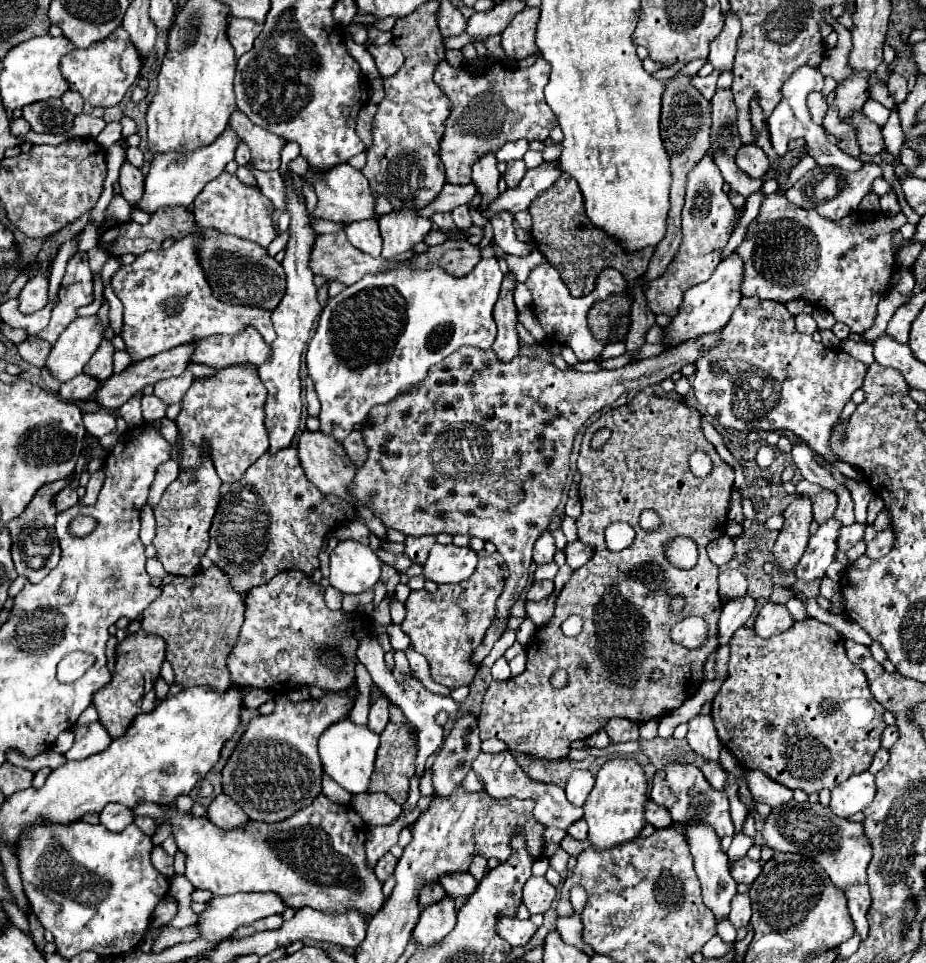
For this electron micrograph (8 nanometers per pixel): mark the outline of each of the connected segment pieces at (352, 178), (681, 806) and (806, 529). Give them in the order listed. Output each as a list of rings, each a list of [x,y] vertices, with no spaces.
[[[340,163],[332,169],[324,171],[322,175],[310,173],[310,169],[308,169],[306,181],[314,187],[314,193],[318,197],[318,203],[316,203],[314,211],[310,213],[312,219],[330,219],[330,221],[336,221],[336,223],[352,223],[352,221],[374,217],[376,197],[372,195],[366,177],[358,169],[350,167],[348,163]]]
[[[668,763],[662,771],[656,773],[652,793],[652,801],[666,807],[672,815],[672,821],[676,825],[690,825],[690,823],[706,823],[710,825],[718,837],[734,835],[734,825],[730,819],[730,803],[728,795],[724,791],[716,791],[708,785],[702,771],[694,765],[680,765],[680,763]]]
[[[806,495],[796,497],[784,511],[784,527],[774,545],[774,563],[790,571],[806,551],[812,523],[812,501]]]

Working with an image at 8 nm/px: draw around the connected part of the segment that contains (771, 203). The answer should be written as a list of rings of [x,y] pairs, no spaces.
[[[764,195],[758,217],[750,223],[744,241],[734,251],[744,261],[744,281],[740,291],[746,297],[760,297],[780,303],[788,303],[792,299],[818,303],[818,307],[828,309],[836,321],[846,323],[852,333],[864,333],[874,325],[876,305],[882,295],[890,291],[894,271],[898,271],[896,255],[892,253],[892,233],[904,223],[906,217],[902,213],[886,215],[882,211],[856,211],[834,223],[818,217],[814,211],[790,205],[784,195]]]

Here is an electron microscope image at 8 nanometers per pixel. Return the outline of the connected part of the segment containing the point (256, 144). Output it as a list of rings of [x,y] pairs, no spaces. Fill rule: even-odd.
[[[242,111],[232,113],[230,127],[250,147],[252,151],[250,163],[258,171],[274,171],[280,167],[280,151],[288,143],[284,137],[278,137],[266,129],[260,129],[250,119],[246,119]]]

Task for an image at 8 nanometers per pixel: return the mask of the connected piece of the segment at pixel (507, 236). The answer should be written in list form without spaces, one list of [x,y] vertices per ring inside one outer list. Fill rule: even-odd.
[[[498,213],[492,217],[492,227],[494,227],[494,243],[510,253],[510,255],[518,255],[518,257],[528,257],[532,253],[532,247],[526,245],[526,242],[518,241],[514,235],[514,215],[512,213]]]

